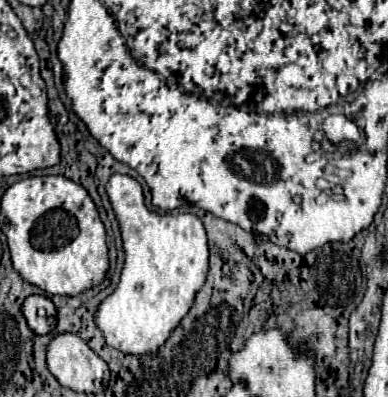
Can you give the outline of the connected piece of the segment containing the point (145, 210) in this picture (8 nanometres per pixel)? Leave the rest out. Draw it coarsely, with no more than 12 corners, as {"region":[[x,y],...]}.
{"region":[[141,183],[107,195],[125,265],[95,323],[109,347],[153,355],[205,285],[201,219],[159,215]]}

